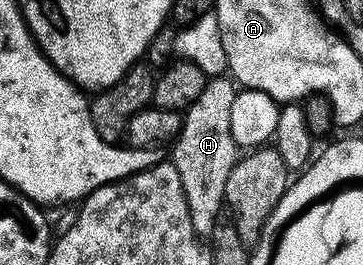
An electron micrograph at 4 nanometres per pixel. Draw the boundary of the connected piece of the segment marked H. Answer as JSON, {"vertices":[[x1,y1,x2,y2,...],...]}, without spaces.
{"vertices":[[214,75,207,80,204,91,196,103,184,110,182,129,172,142,172,163,180,171,180,183,184,183,184,195,188,199,188,215,192,215,192,227,196,235,208,239,224,213,228,175,238,162,240,148,233,141,231,110,236,85,229,76]]}

